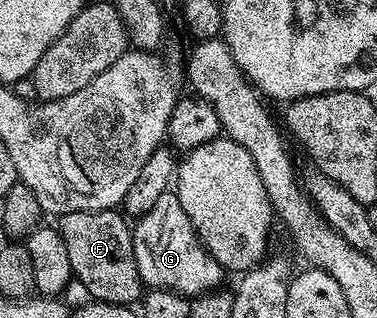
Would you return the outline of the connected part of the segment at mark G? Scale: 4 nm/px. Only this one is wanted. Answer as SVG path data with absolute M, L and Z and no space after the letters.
M175 192L164 193L146 215L138 218L132 229L132 242L141 282L153 289L172 289L193 299L207 290L219 290L220 280L226 277L225 269L208 253L190 219L186 219Z

